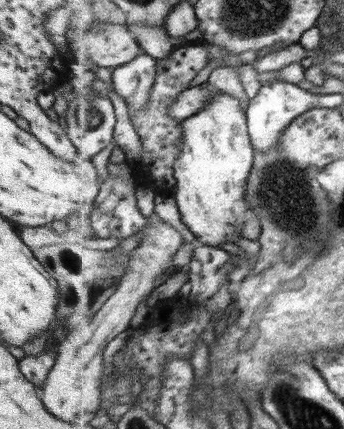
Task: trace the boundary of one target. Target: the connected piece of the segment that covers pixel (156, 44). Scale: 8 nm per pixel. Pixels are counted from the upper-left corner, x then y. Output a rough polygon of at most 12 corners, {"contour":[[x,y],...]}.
{"contour":[[129,25],[143,52],[170,57],[177,43],[166,27]]}

